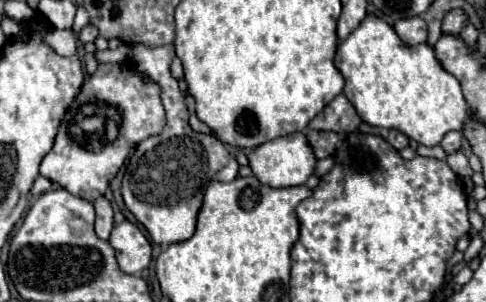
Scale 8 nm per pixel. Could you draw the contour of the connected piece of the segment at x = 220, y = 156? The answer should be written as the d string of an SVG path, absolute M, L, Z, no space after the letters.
M134 45L134 65L136 71L148 75L162 87L162 105L166 109L166 127L160 135L148 137L142 141L132 159L128 161L124 181L122 181L122 197L128 211L146 227L152 241L160 247L168 247L172 243L186 241L194 235L196 215L202 205L202 197L210 181L222 169L238 171L236 159L226 151L226 147L214 137L204 133L194 133L188 125L188 109L184 103L184 93L178 87L178 79L172 77L170 61L174 57L174 45L162 47L146 47Z

